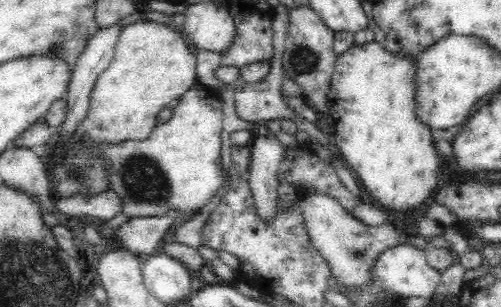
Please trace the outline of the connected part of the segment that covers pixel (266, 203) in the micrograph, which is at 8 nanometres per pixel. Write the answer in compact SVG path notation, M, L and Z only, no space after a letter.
M276 134L268 137L255 135L252 139L249 186L254 198L258 217L270 225L278 215L278 168L286 148L280 144Z

